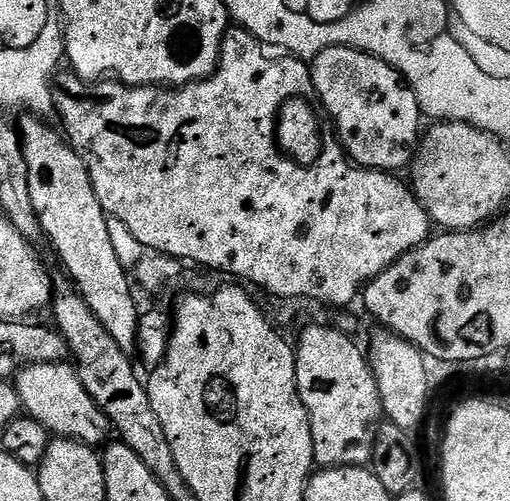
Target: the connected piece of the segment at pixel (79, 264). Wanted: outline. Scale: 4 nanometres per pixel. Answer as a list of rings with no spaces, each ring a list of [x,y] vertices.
[[[37,116],[22,118],[25,119],[19,125],[21,147],[27,160],[31,204],[35,204],[42,235],[46,239],[49,237],[54,252],[65,265],[64,273],[71,279],[77,293],[87,300],[87,306],[95,316],[99,316],[99,322],[107,328],[111,340],[115,340],[125,354],[132,355],[137,349],[137,329],[142,311],[137,310],[130,271],[119,264],[119,256],[111,245],[110,217],[99,204],[99,196],[95,196],[88,161],[66,143],[58,131],[57,135],[45,123],[48,121]]]

